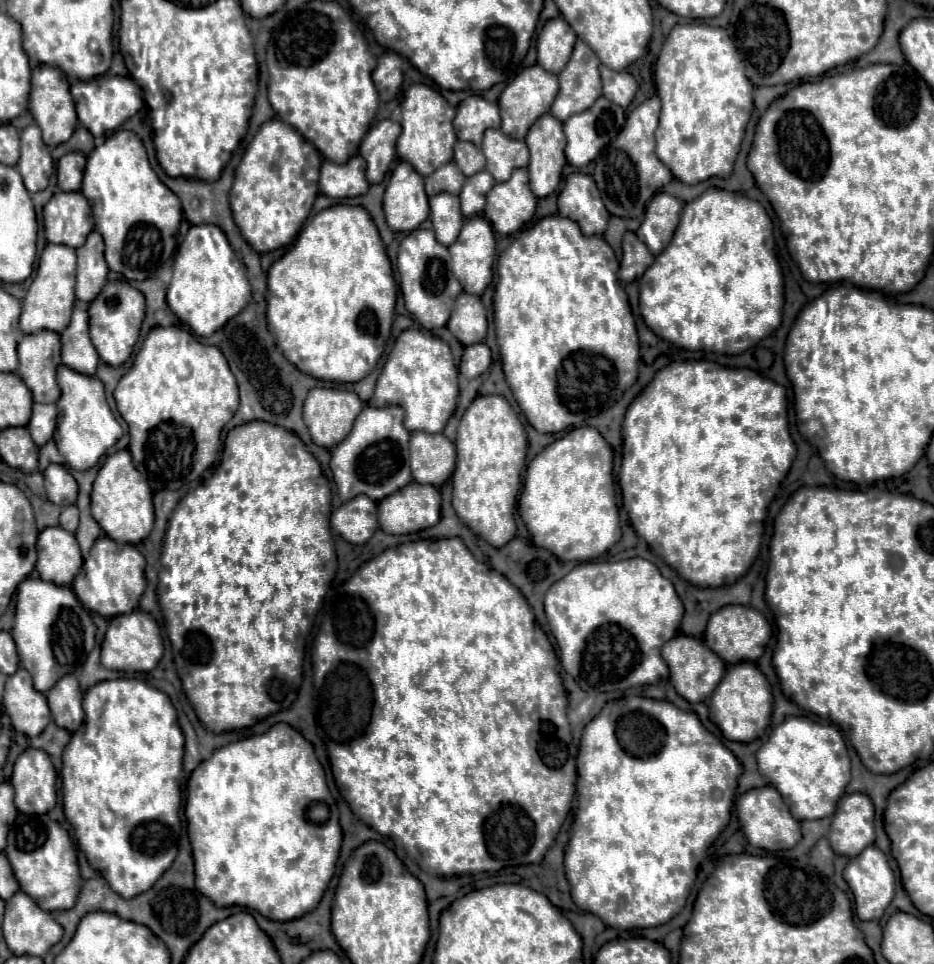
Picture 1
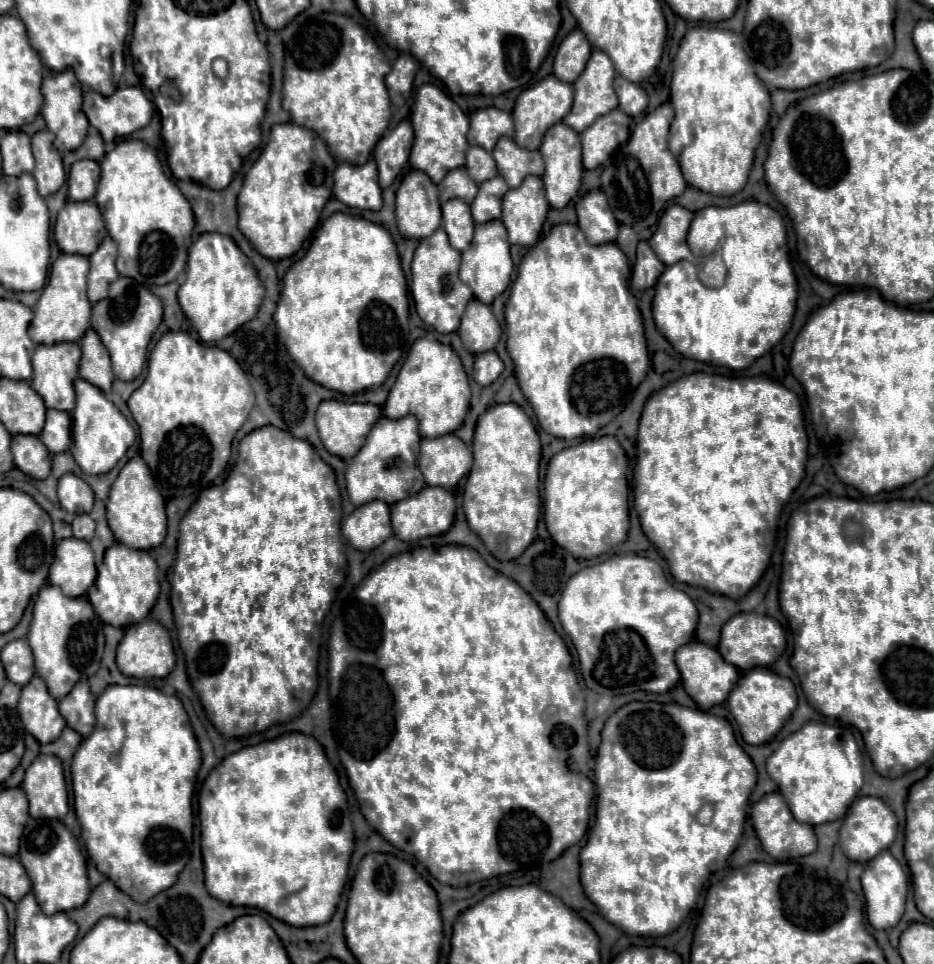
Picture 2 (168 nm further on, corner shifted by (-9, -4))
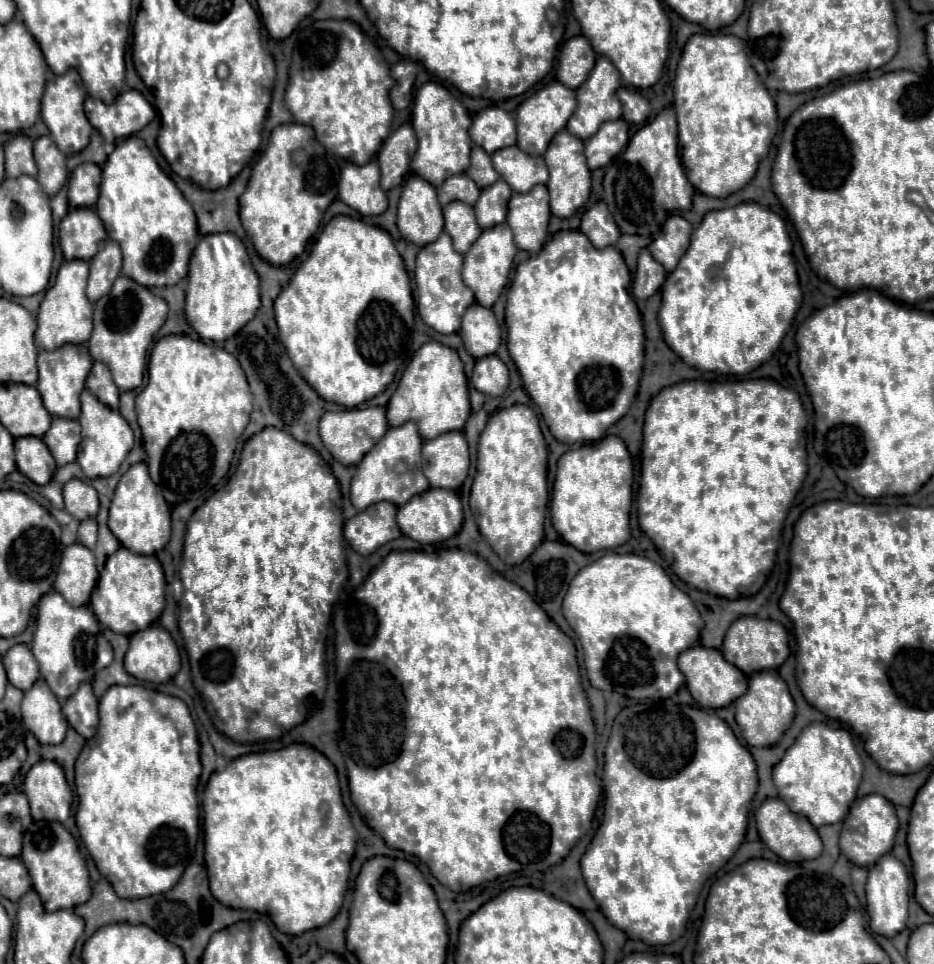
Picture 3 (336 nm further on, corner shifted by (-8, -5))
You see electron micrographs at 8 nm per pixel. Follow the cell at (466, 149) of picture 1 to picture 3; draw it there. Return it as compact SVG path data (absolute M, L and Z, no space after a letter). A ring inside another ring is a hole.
M473 146L471 148L471 166L469 166L469 170L465 174L479 188L489 186L491 182L497 182L499 180L499 174L495 172L495 168L491 164L491 156L483 148L479 148L479 146Z

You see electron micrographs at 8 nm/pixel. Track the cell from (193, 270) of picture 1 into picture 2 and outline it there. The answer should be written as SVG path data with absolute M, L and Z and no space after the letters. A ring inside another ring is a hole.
M204 233L188 251L186 281L178 291L184 315L192 321L204 343L214 343L250 321L264 299L264 287L252 261L240 251L232 237Z

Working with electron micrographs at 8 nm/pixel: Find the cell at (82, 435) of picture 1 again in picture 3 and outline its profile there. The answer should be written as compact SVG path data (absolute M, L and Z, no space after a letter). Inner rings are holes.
M87 388L81 392L81 414L79 414L79 424L81 424L81 456L77 456L77 462L87 478L99 478L99 476L111 476L119 470L121 462L133 448L133 430L127 424L127 420L117 412L99 402Z

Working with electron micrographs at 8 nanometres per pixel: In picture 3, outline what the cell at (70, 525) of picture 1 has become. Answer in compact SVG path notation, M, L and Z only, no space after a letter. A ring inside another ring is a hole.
M83 520L79 524L77 542L83 544L83 546L87 546L89 550L95 548L95 542L97 542L97 522L95 520Z

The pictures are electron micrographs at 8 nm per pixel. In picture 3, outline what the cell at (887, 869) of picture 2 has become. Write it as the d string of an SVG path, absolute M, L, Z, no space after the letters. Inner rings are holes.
M885 854L883 858L879 858L875 866L869 868L865 892L867 892L867 912L871 930L887 938L899 934L905 928L907 906L909 906L909 876L905 872L905 866L895 856Z

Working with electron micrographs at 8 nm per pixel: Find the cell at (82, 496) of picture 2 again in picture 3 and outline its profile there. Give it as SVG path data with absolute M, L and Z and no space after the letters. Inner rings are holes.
M77 478L69 480L63 486L63 500L65 500L65 510L77 520L95 518L99 510L99 498L95 488Z

